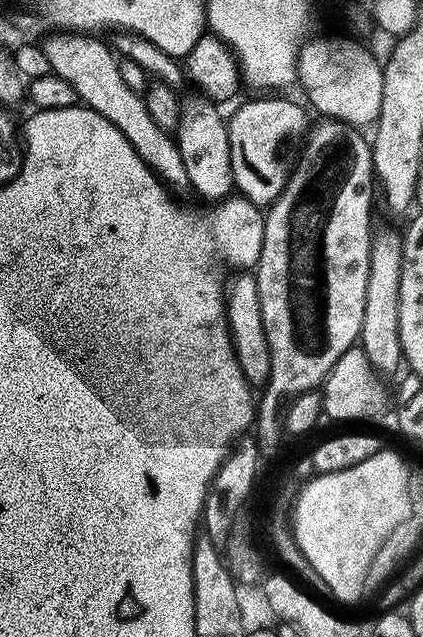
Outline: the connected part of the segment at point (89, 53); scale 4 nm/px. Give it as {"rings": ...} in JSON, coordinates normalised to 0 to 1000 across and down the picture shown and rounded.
{"rings":[[[125,49],[106,55],[99,72],[109,78],[109,93],[123,105],[121,118],[137,122],[156,122],[165,135],[175,135],[182,159],[196,168],[222,173],[251,185],[317,229],[317,242],[345,254],[345,261],[376,283],[385,283],[400,297],[444,295],[440,279],[440,259],[430,256],[430,242],[421,235],[414,218],[404,209],[383,204],[355,185],[355,173],[345,173],[345,160],[338,149],[307,135],[298,135],[298,127],[288,122],[284,94],[277,83],[267,80],[253,68],[217,53],[191,53],[180,49]]]}

